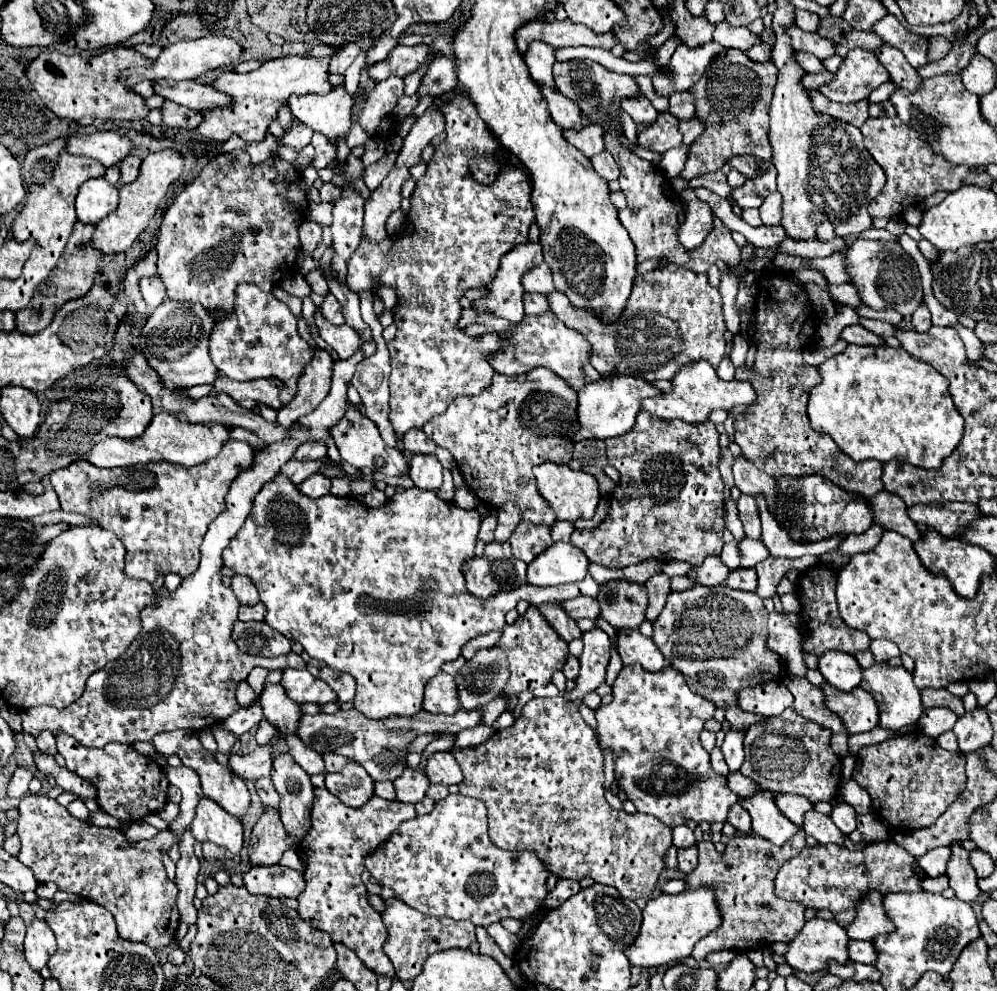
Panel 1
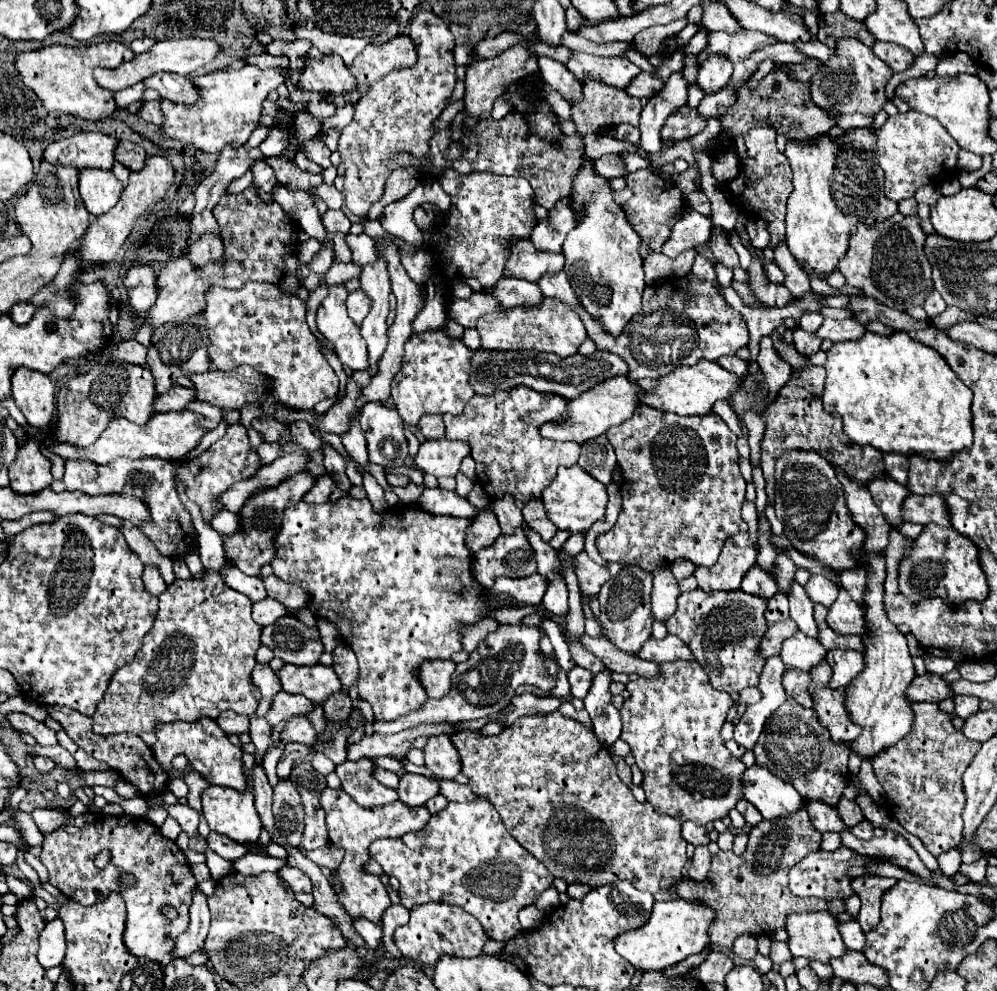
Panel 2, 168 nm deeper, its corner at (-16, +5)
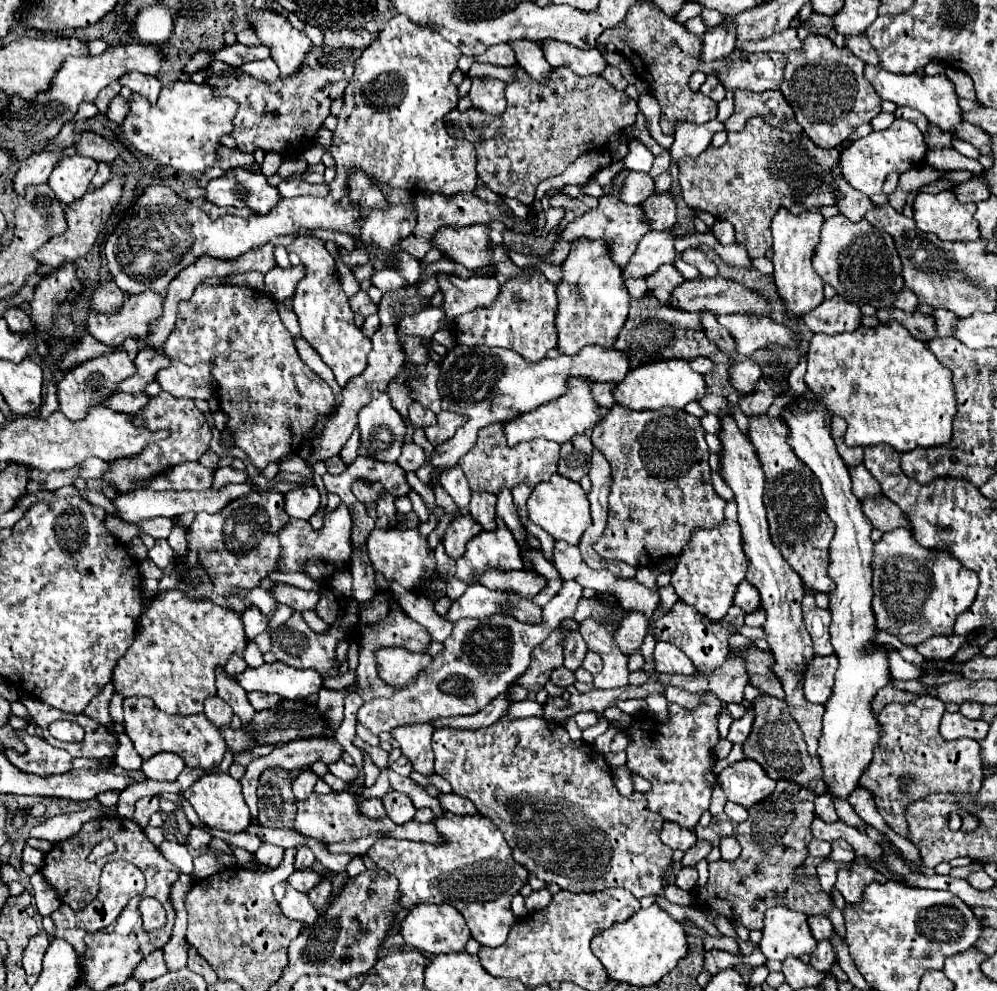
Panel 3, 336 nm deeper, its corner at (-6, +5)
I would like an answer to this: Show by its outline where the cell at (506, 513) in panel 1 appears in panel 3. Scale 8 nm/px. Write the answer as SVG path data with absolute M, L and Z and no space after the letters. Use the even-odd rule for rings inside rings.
M472 492L468 510L472 518L482 524L484 530L492 530L496 526L496 496L494 494Z

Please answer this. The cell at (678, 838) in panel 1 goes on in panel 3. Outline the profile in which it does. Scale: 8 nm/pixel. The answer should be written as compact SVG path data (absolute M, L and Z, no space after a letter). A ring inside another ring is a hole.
M664 822L664 828L660 832L660 838L664 844L668 844L672 850L688 850L696 844L696 834L692 830L686 830L674 822Z

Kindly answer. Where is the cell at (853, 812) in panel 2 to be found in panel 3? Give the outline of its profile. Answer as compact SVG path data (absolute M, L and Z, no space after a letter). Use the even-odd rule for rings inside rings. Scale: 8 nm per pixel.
M826 794L826 796L818 796L814 800L816 804L816 816L822 818L824 822L836 822L838 820L838 814L836 814L836 808L834 808L834 802L832 802L832 796Z

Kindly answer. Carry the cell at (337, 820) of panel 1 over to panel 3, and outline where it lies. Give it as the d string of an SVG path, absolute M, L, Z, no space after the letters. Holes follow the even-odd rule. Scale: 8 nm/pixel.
M344 790L344 792L328 792L328 794L318 794L312 792L308 796L308 800L302 800L302 804L298 804L298 814L294 818L294 830L320 840L322 844L334 844L334 842L354 842L358 838L364 838L368 834L380 834L384 838L402 838L402 840L420 840L420 842L432 842L436 844L438 832L434 822L416 822L410 820L406 824L394 824L388 816L382 820L370 820L368 816L362 816L362 812L356 808L356 798L352 792Z

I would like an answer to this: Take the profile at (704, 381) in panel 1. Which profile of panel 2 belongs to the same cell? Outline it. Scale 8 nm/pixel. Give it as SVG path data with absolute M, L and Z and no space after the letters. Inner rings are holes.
M698 360L694 366L678 366L670 374L658 378L658 384L654 390L644 392L640 396L640 402L646 406L652 406L656 410L666 410L674 412L680 416L704 416L712 412L712 404L720 398L730 398L734 394L742 392L740 378L734 376L732 372L720 368L716 362L710 360Z

